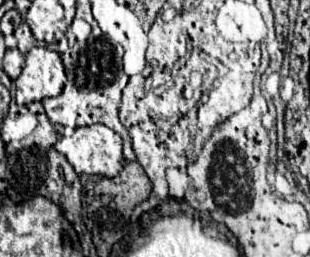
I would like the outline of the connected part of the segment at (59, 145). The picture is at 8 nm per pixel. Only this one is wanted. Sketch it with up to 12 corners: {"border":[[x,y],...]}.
{"border":[[101,123],[61,135],[53,149],[77,173],[115,177],[121,137]]}

